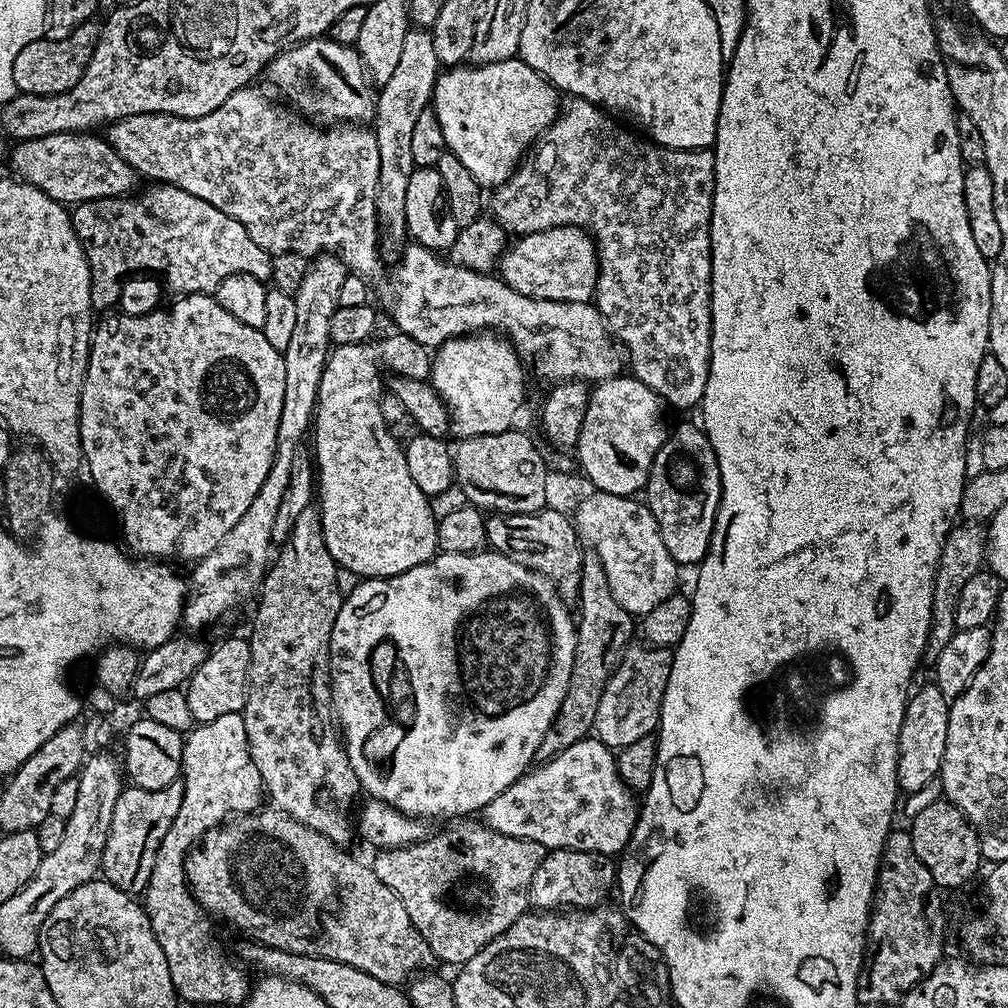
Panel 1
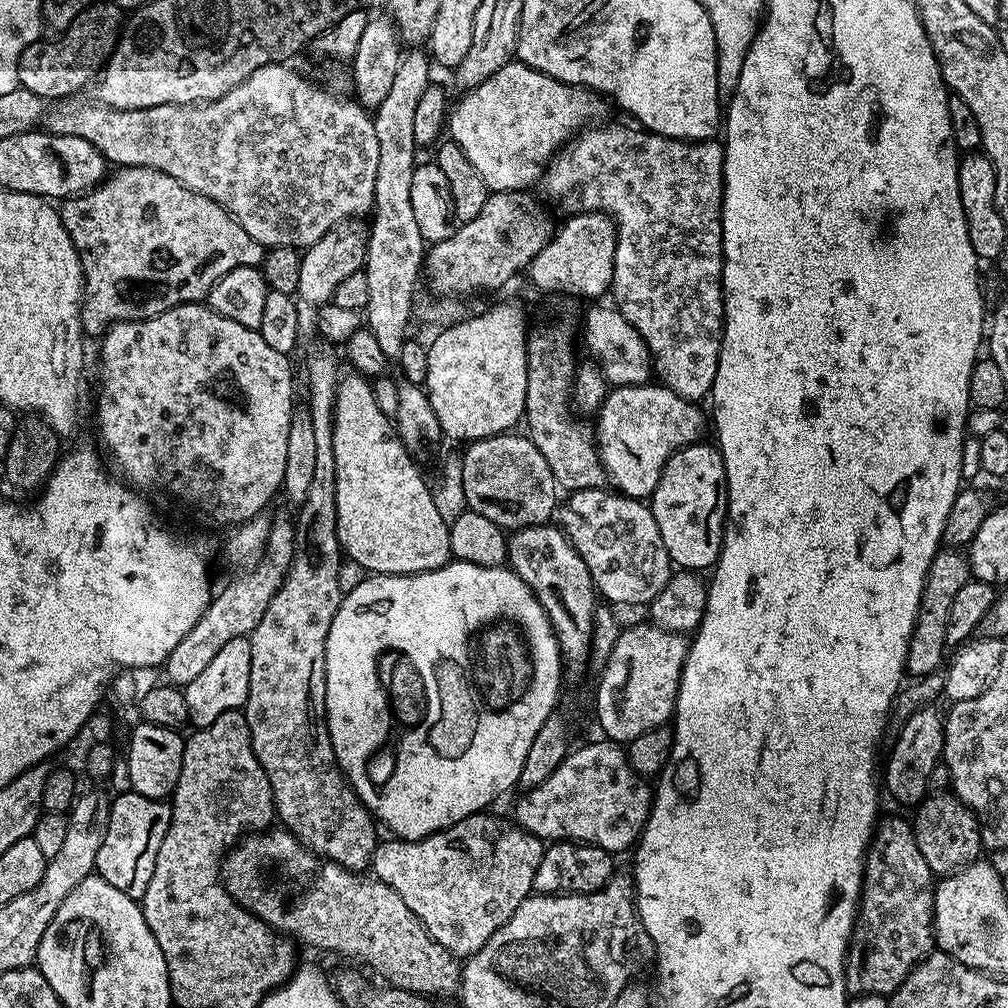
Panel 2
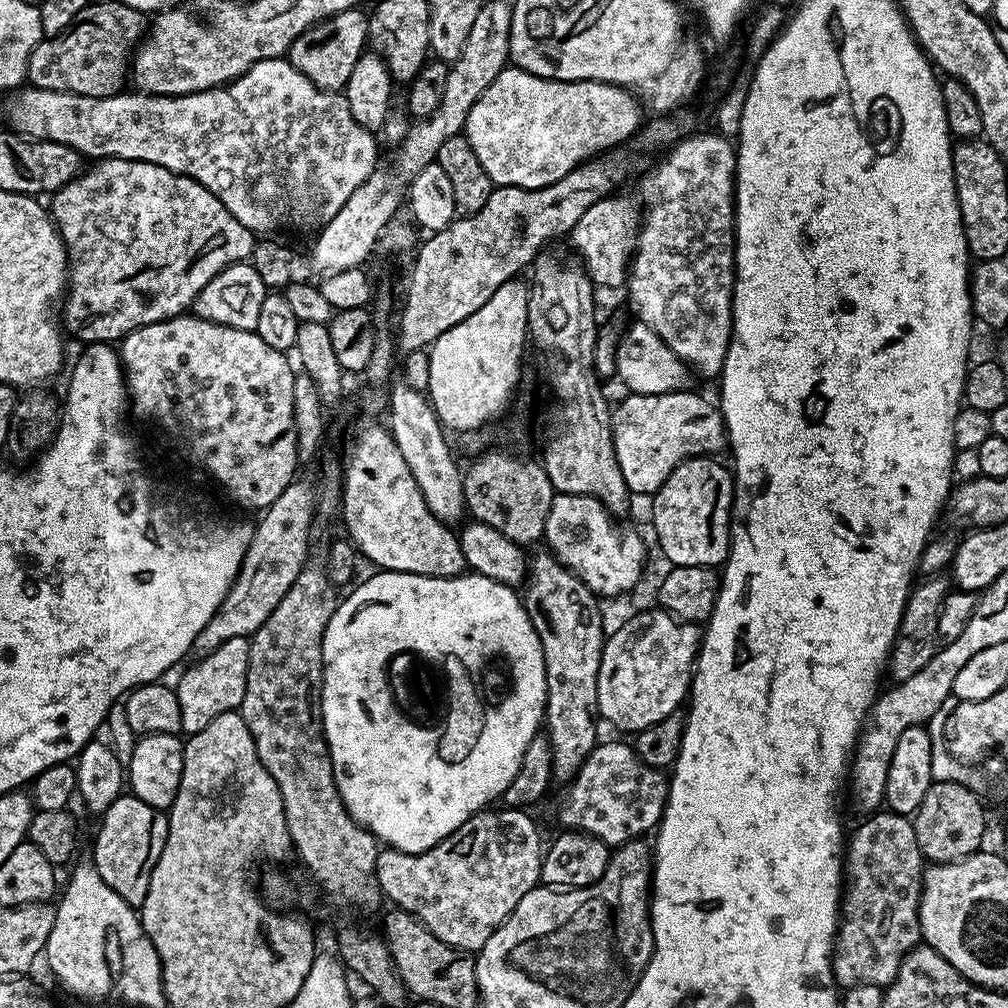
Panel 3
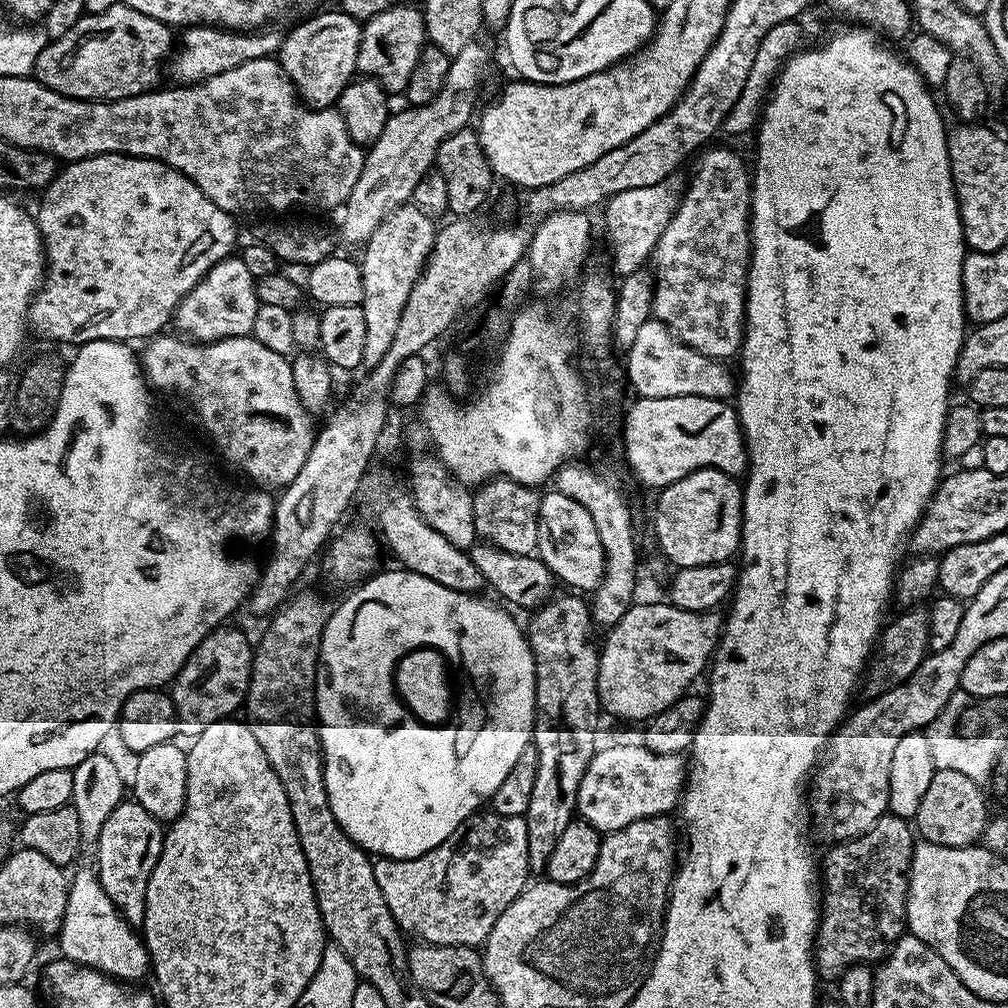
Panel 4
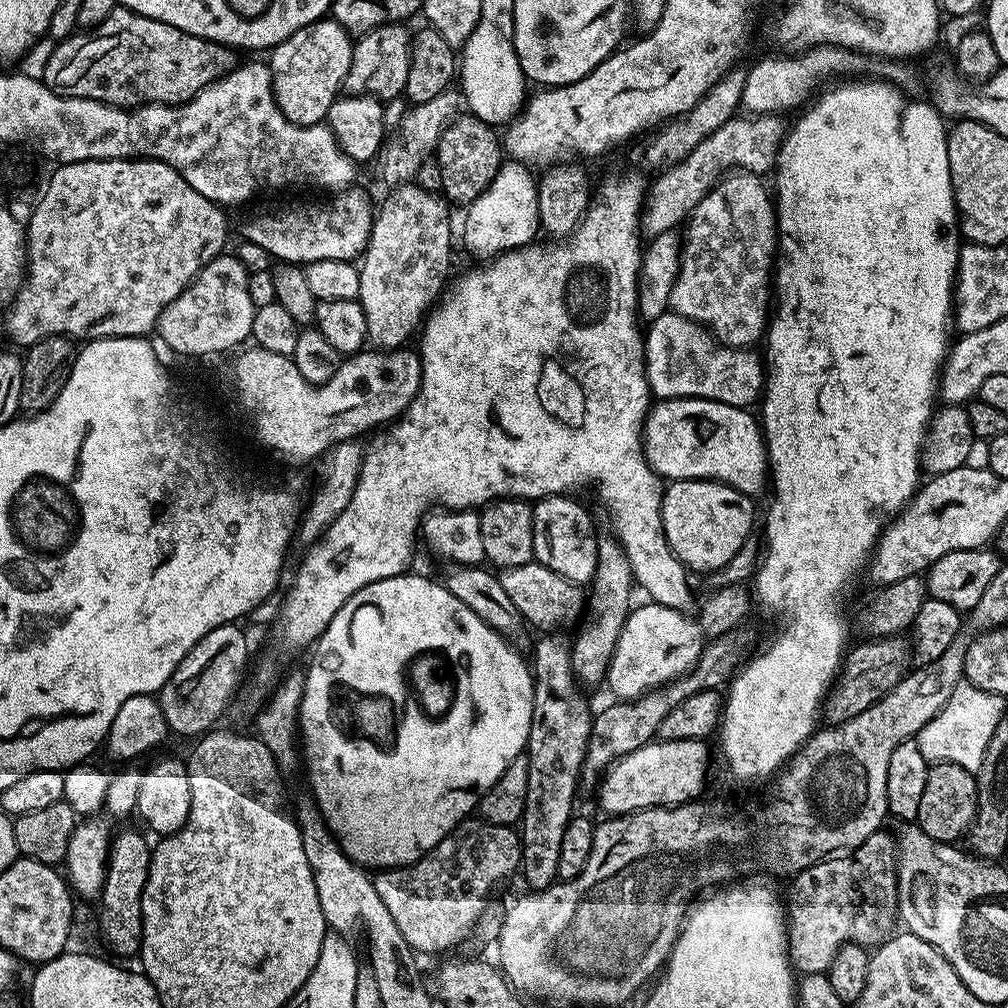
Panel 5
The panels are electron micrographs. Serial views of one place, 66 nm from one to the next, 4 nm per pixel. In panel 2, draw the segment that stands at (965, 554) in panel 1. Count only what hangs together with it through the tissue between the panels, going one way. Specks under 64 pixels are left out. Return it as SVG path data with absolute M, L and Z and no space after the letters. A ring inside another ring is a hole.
M951 546L938 551L930 562L922 586L920 613L916 616L916 625L910 634L910 642L908 643L906 672L909 677L923 678L933 675L940 662L942 664L945 661L946 622L950 616L950 605L954 602L954 594L958 594L958 590L962 590L962 586L966 586L969 578L967 555Z

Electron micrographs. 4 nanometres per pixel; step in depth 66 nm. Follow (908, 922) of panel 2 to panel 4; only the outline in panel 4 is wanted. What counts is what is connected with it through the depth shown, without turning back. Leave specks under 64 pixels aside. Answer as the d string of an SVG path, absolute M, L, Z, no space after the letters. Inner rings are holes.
M885 814L870 830L858 838L837 843L822 856L822 907L820 926L816 929L814 963L821 981L839 981L847 968L855 964L876 966L891 952L906 932L908 871L912 865L914 828L901 816Z

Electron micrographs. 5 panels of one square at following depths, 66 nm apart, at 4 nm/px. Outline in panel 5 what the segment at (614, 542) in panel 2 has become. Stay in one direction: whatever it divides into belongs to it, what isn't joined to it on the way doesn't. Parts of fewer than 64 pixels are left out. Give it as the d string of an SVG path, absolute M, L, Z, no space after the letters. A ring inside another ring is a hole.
M571 495L545 496L535 501L534 514L534 560L554 570L562 578L566 578L577 586L584 586L596 575L596 559L598 558L598 535L588 512L572 500Z

